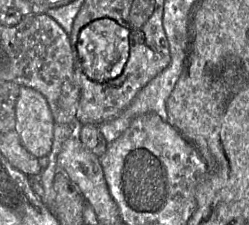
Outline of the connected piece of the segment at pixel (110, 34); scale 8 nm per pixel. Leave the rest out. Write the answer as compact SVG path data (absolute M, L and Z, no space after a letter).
M111 18L93 20L84 26L76 44L80 67L92 80L106 81L119 76L129 56L128 32Z

